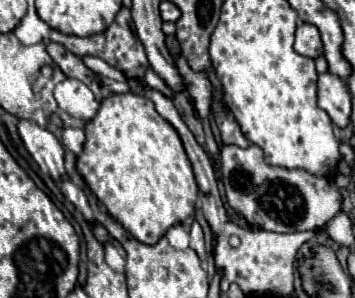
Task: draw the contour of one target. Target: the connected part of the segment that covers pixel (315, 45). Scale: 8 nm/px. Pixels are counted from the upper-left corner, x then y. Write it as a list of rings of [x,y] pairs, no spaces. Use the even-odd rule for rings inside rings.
[[[300,24],[296,28],[296,42],[294,42],[294,50],[302,56],[308,58],[318,58],[322,54],[322,40],[320,40],[320,32],[316,26],[312,24]]]

